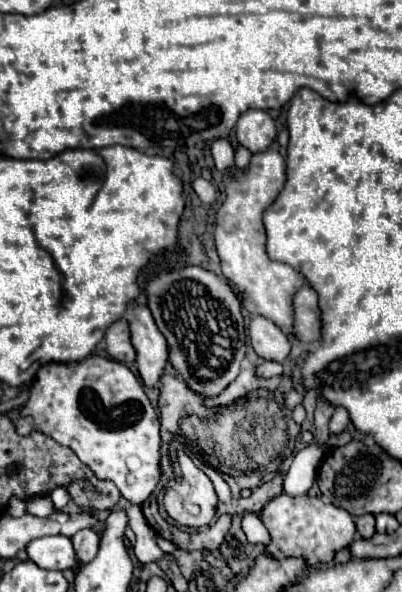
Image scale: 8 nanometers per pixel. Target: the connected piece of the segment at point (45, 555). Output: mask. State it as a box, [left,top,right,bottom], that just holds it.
[25,536,77,570]

